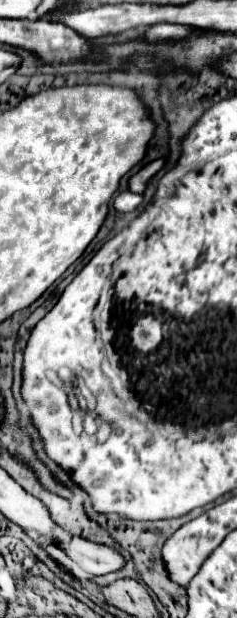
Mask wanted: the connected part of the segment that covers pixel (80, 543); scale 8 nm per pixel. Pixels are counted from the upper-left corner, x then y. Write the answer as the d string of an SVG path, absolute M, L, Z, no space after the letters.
M71 537L69 543L63 543L61 549L87 573L105 575L125 567L125 555L109 545L91 543L81 537Z

